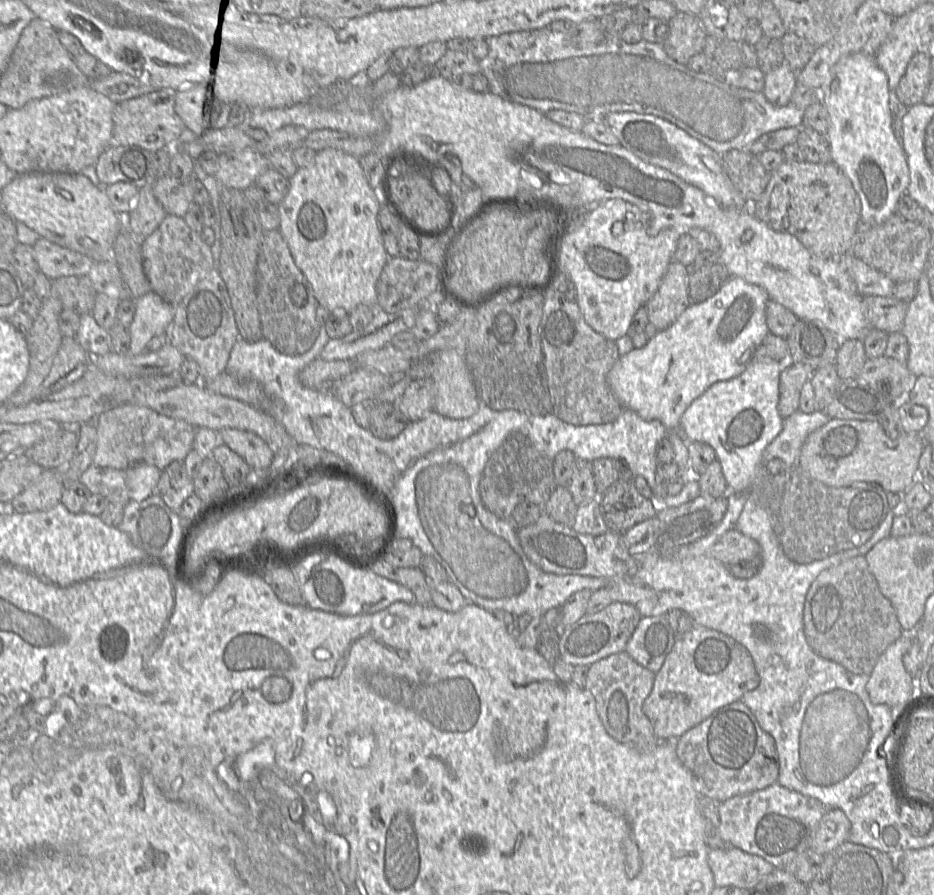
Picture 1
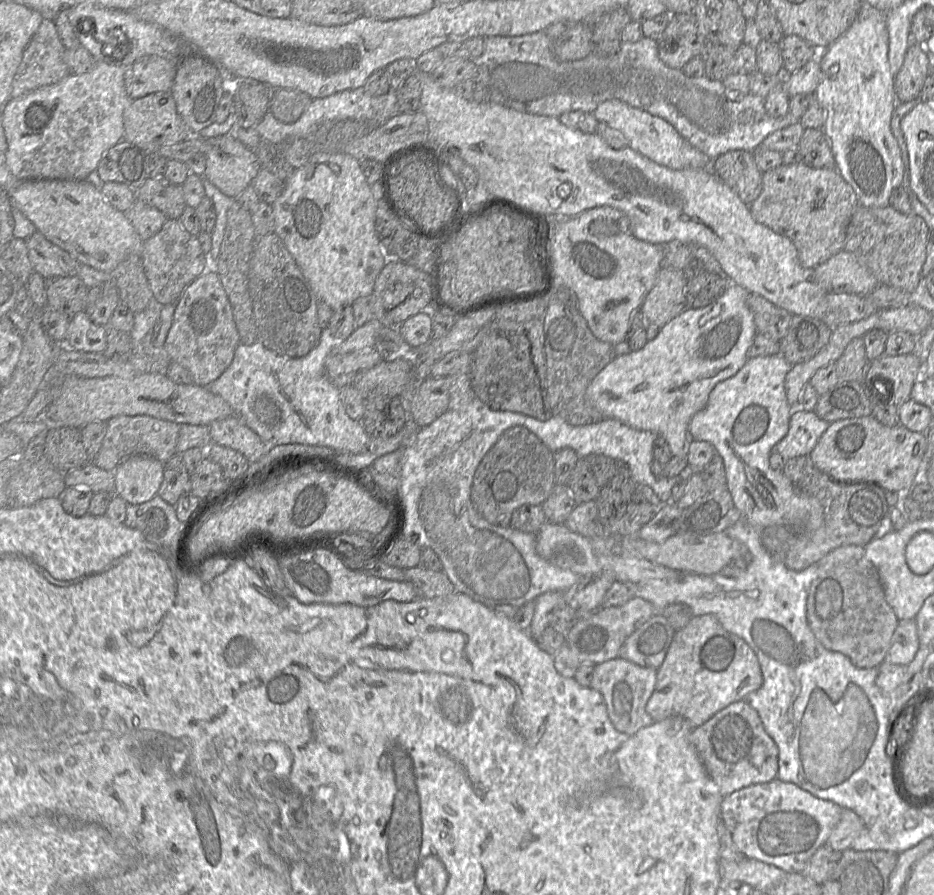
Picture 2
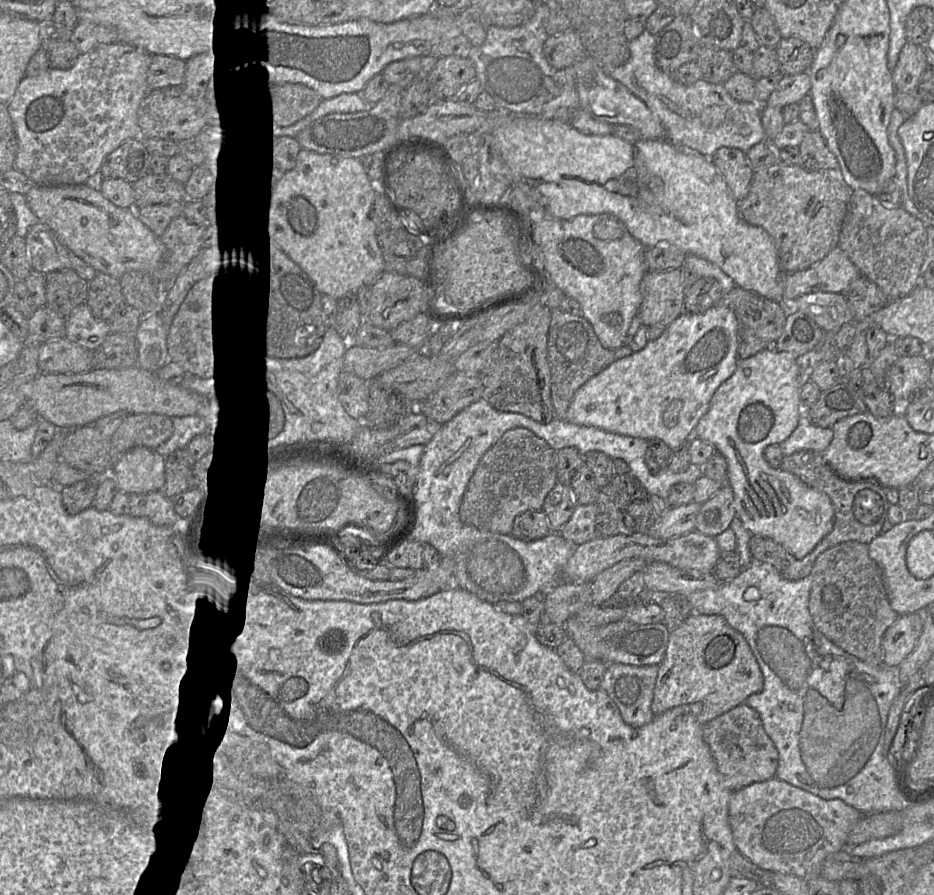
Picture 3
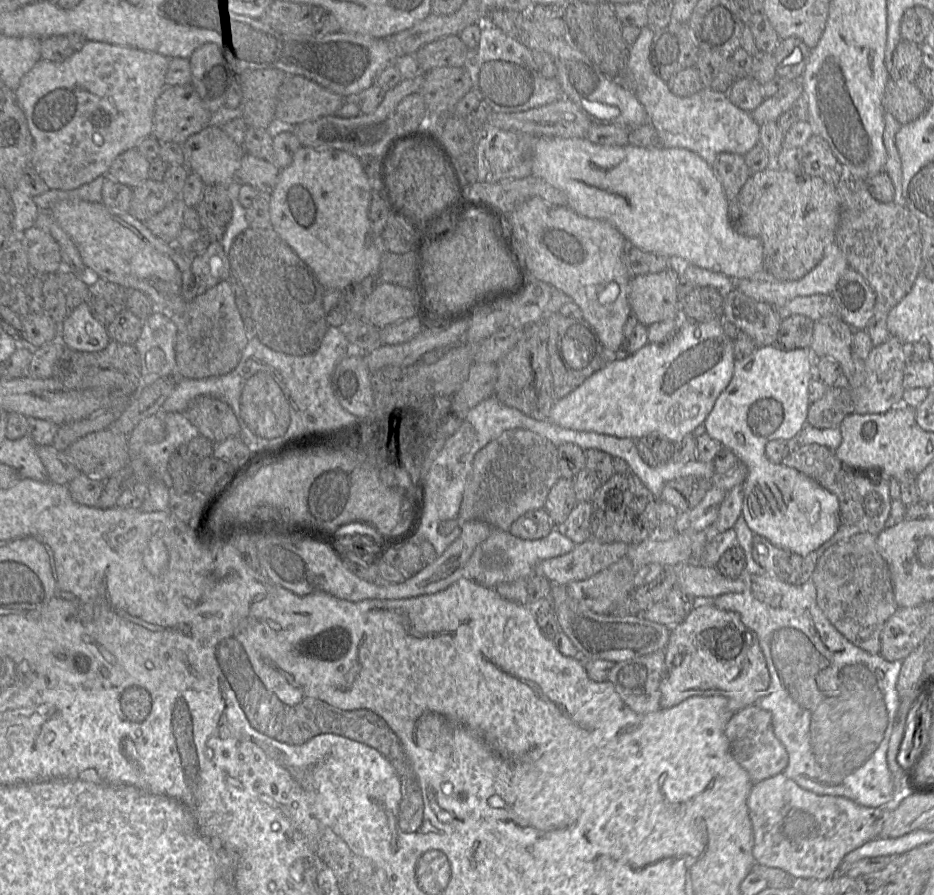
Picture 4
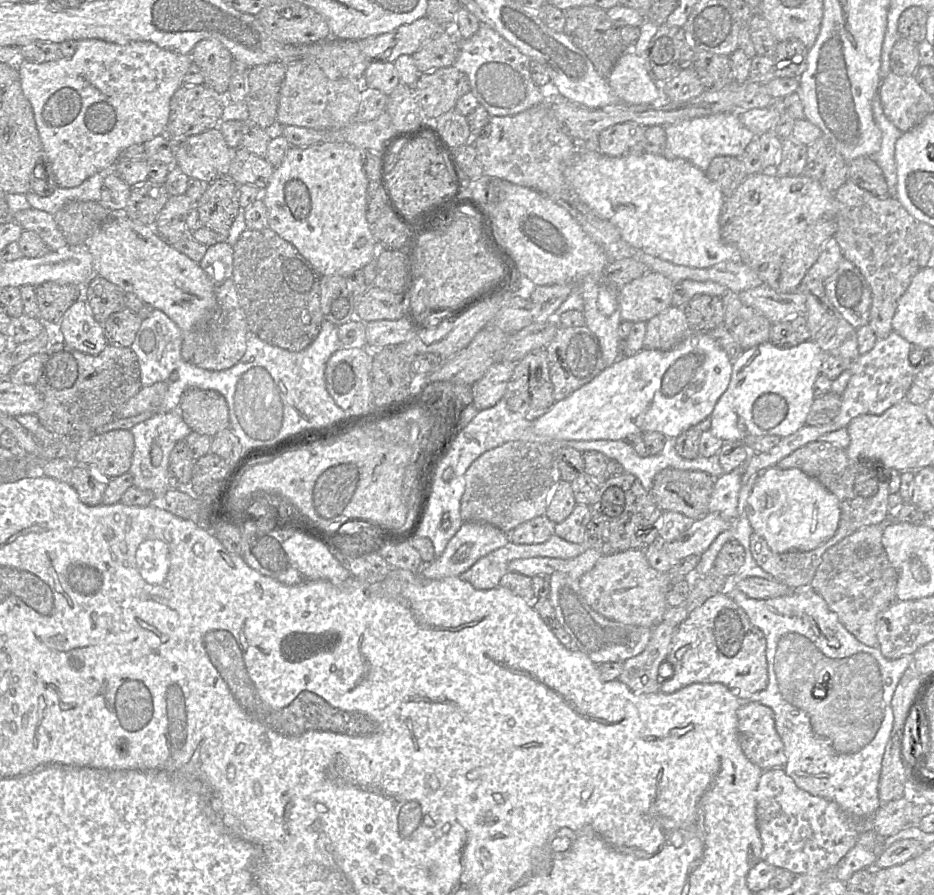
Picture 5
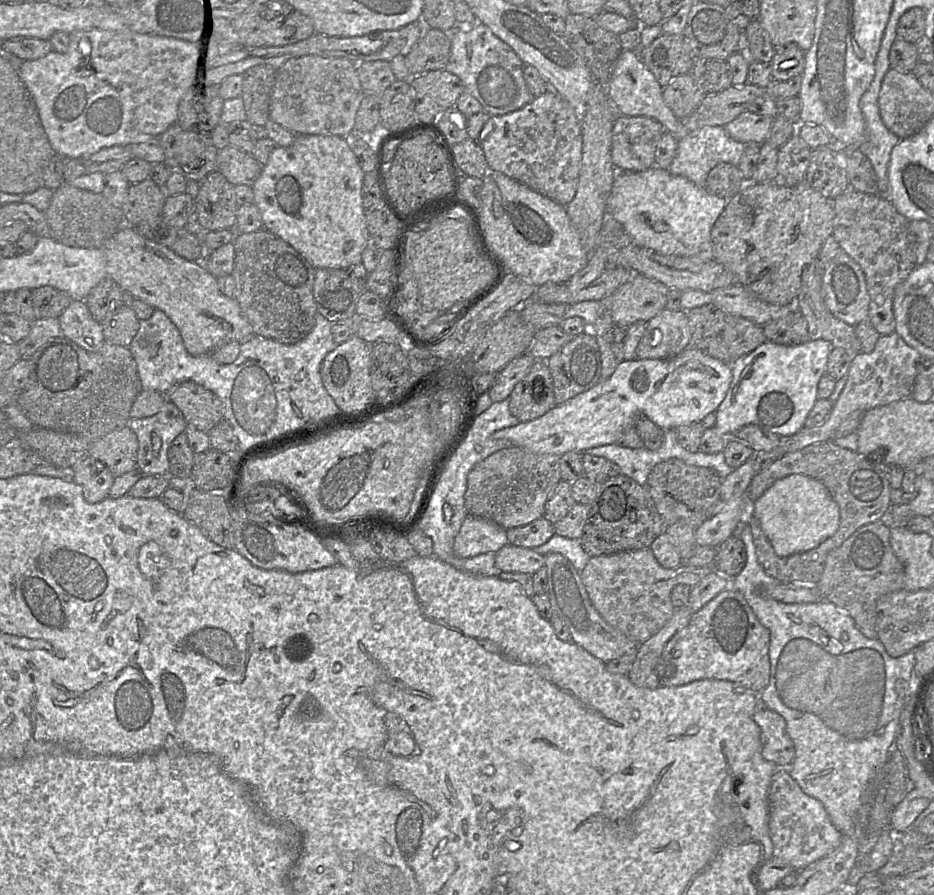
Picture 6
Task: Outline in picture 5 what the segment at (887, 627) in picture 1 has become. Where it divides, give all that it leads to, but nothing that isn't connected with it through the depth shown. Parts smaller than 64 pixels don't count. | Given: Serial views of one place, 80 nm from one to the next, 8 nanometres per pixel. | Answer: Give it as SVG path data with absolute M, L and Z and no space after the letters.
M869 525L862 527L850 536L847 536L823 555L811 588L816 591L834 612L843 626L861 643L869 647L879 648L877 637L877 620L881 612L890 606L896 598L898 573L890 563L882 545L883 525Z

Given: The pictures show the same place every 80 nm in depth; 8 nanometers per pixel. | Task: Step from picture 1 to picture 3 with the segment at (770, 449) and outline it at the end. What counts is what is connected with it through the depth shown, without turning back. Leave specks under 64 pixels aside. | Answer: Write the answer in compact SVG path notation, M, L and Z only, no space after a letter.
M806 410L800 415L795 430L779 444L784 456L800 450L823 452L831 443L833 430L831 427L821 427L811 422Z

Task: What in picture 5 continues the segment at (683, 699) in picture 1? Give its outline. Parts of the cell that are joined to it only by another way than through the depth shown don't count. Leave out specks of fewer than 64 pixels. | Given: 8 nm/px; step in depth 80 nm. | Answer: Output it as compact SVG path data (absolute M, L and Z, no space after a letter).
M726 591L707 599L677 626L668 662L658 672L662 693L672 694L691 684L719 683L744 702L768 686L766 638Z

